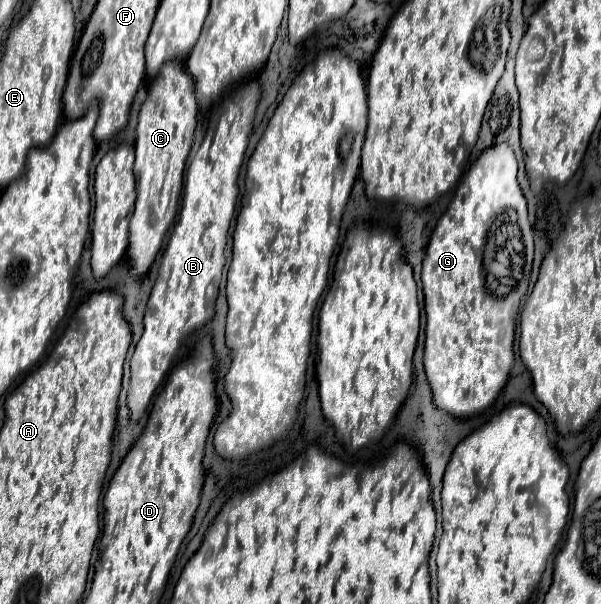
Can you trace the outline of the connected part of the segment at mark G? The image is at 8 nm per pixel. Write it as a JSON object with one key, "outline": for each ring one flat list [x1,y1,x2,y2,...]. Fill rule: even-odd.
{"outline":[[494,144,488,150,484,150,480,154,480,158,470,166,470,170,462,176,458,190,454,194,452,204,448,206,448,210,444,212,444,216,438,220,430,244,426,248,426,258,424,258,424,266,422,266,422,284,424,284,424,302,426,302,426,350,424,350,424,368,426,368,426,376,428,382,432,386,432,394,434,394,434,404,436,408,456,416,456,418,464,418,464,416,474,416,482,410,486,410,502,392,502,388,506,386,506,380,510,376,510,368,514,366,514,330,516,330,516,316,518,316,518,308,520,302,528,290,530,284,530,270,532,270,532,258,534,258,534,238,532,238,532,226,528,220,528,208,526,208,526,198,520,190,520,184,516,180,516,172,518,172,518,162,516,156,512,152,512,148,508,144]]}

